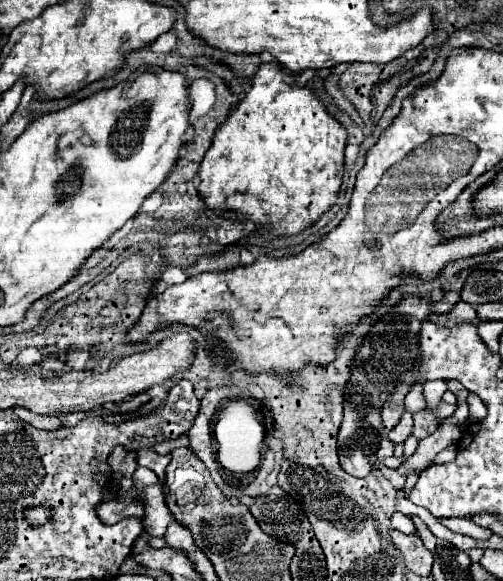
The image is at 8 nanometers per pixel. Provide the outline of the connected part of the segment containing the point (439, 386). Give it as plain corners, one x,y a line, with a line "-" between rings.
426,381
424,383
424,399
426,399
426,409
430,411
430,413
434,413
434,417
436,417
436,411
438,411
438,405
440,405
440,401
442,401
442,395
444,395
444,391
446,391
446,381

